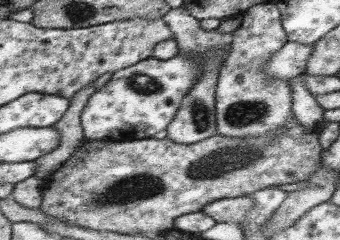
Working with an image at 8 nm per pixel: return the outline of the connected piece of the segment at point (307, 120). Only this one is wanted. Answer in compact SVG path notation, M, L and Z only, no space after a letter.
M305 75L292 78L289 83L293 87L293 113L297 118L298 123L303 124L308 131L316 131L316 127L324 121L324 110L315 102L312 94L307 90L303 81Z

